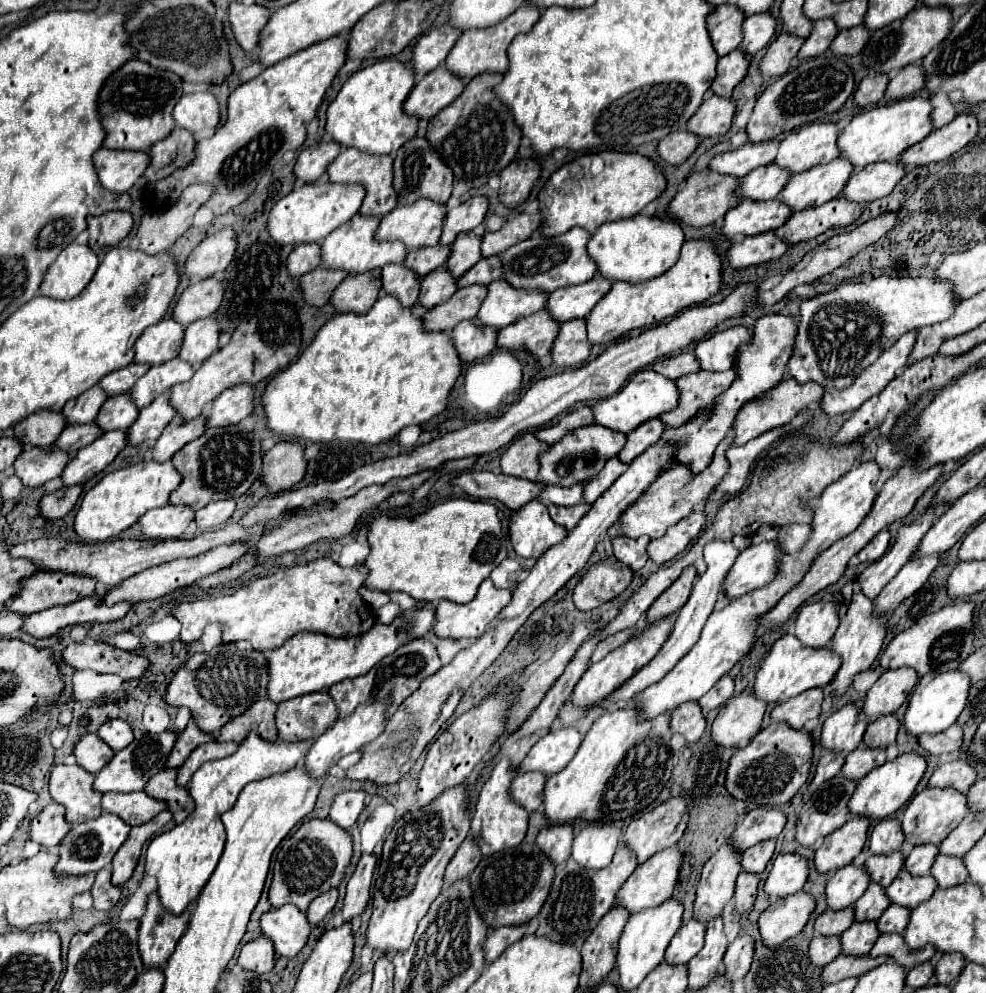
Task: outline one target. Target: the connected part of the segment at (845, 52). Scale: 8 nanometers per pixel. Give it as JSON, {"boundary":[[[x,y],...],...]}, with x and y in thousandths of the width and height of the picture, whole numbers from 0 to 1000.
{"boundary":[[[870,25],[870,27],[864,27],[864,29],[858,29],[858,31],[852,31],[848,35],[848,39],[844,41],[842,45],[842,51],[844,55],[848,57],[860,57],[860,55],[868,55],[874,51],[874,47],[878,45],[880,41],[880,29]]]}

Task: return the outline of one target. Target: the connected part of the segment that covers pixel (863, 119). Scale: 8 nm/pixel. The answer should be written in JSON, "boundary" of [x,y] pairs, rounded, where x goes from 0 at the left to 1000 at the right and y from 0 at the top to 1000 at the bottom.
{"boundary":[[[921,98],[905,104],[895,104],[864,118],[864,122],[850,136],[852,156],[858,158],[868,170],[874,170],[888,162],[909,162],[911,156],[935,142],[943,132],[945,106],[937,98]]]}

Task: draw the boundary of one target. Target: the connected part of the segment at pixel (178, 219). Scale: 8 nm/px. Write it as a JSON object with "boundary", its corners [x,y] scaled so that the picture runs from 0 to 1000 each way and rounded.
{"boundary":[[[193,186],[183,200],[160,215],[148,215],[140,229],[140,251],[150,257],[170,253],[176,243],[195,227],[195,219],[201,208],[215,196],[213,186]]]}

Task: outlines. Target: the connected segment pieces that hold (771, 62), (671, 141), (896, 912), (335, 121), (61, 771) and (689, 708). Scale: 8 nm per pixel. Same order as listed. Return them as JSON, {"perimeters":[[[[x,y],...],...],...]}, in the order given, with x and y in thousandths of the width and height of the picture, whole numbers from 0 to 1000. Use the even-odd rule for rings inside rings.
{"perimeters":[[[[793,33],[791,37],[787,37],[781,43],[777,55],[773,57],[773,61],[769,65],[769,72],[775,78],[777,76],[781,76],[781,78],[795,76],[797,69],[799,69],[799,65],[801,65],[801,61],[807,57],[807,53],[809,53],[809,49],[811,49],[813,43],[815,43],[815,39],[803,37],[799,33]]],[[[688,132],[688,134],[680,134],[677,138],[669,140],[667,144],[667,156],[669,160],[673,160],[680,166],[692,166],[698,156],[706,150],[706,146],[710,144],[710,140],[704,134],[698,132]]],[[[903,911],[888,930],[892,940],[915,940],[921,927],[923,927],[923,915],[917,915],[913,911]]],[[[402,59],[381,61],[353,78],[341,100],[331,112],[331,136],[347,148],[359,148],[375,156],[391,156],[404,152],[420,138],[424,122],[408,114],[408,104],[420,88],[420,74]]],[[[57,770],[51,778],[51,801],[57,809],[67,813],[67,825],[73,831],[93,827],[103,821],[103,799],[93,795],[95,778],[81,774],[81,770]]],[[[698,708],[698,710],[690,710],[690,714],[684,714],[680,724],[680,734],[684,738],[694,740],[696,748],[708,746],[716,734],[716,724],[708,708]]]]}

